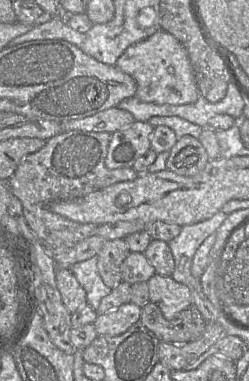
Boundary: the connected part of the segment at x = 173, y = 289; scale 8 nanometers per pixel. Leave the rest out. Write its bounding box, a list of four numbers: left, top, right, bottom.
[148,274,192,319]

